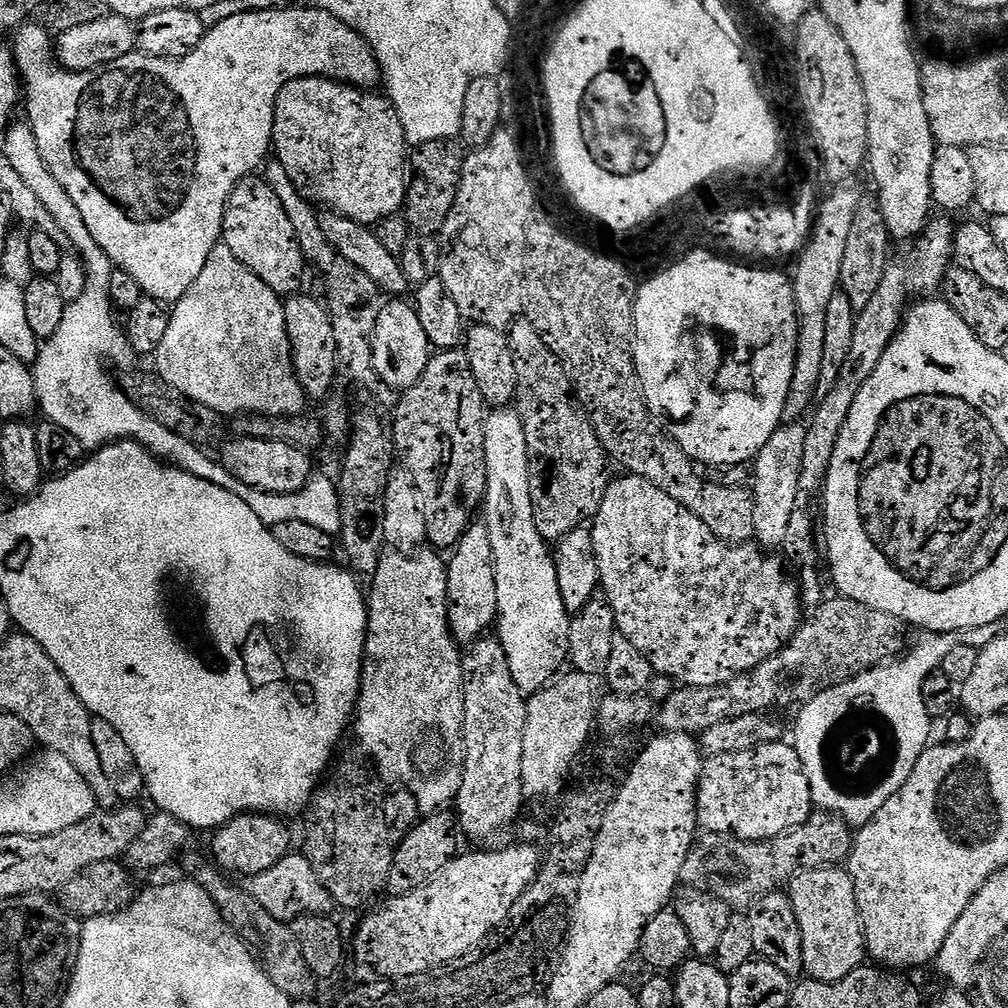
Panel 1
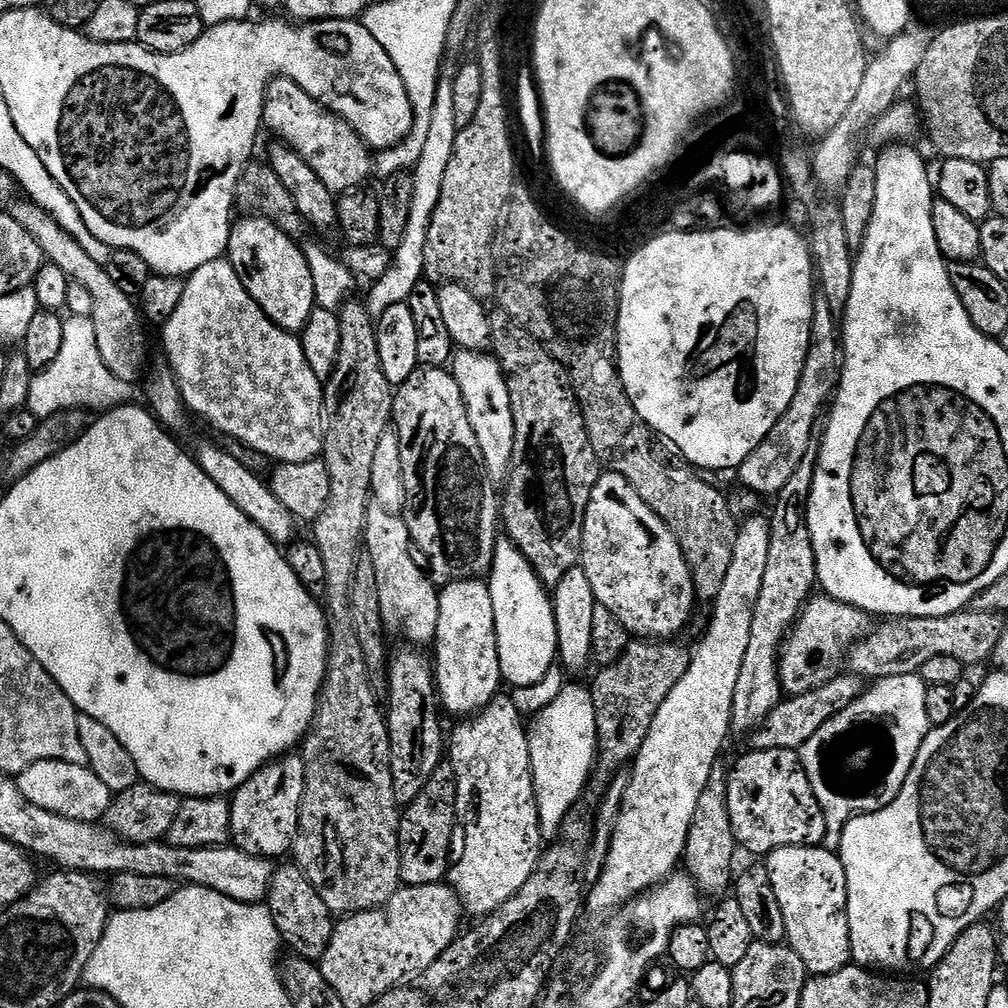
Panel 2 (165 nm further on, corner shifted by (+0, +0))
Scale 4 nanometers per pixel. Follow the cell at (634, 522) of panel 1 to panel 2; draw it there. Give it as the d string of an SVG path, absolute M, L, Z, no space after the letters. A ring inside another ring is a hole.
M605 471L590 494L582 526L580 564L590 578L597 604L610 610L633 637L675 637L675 632L687 626L692 607L697 607L692 572L674 534L622 474Z

